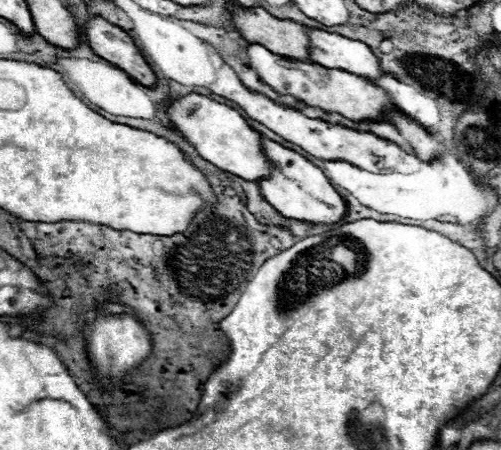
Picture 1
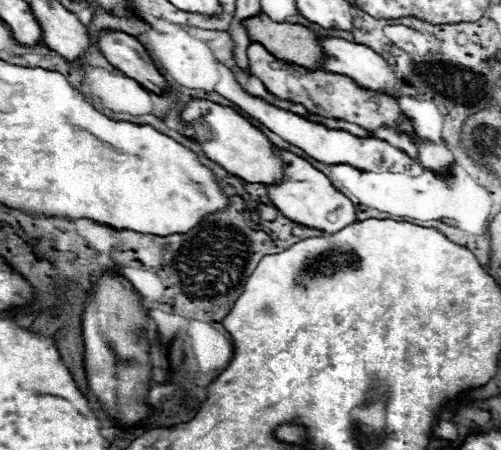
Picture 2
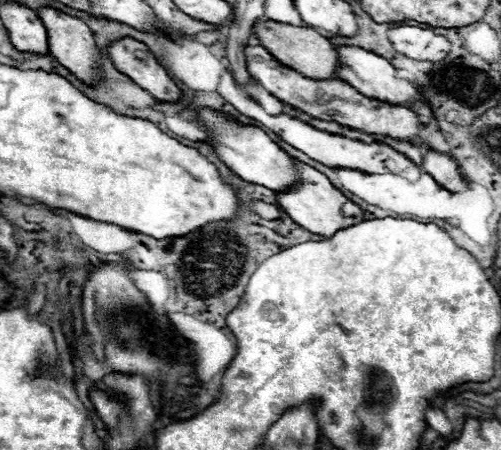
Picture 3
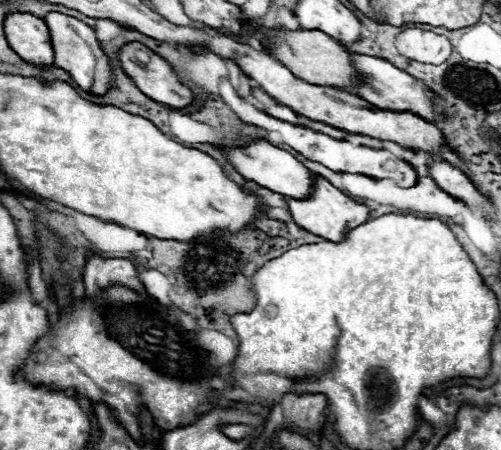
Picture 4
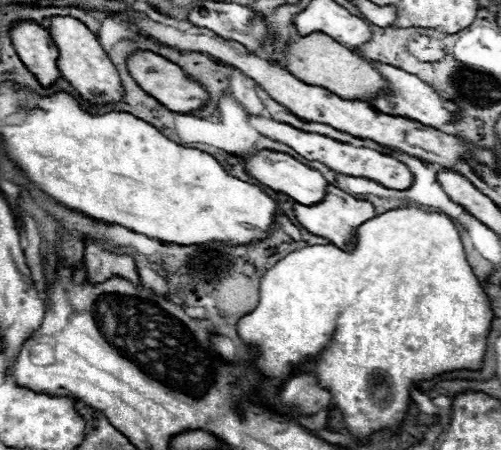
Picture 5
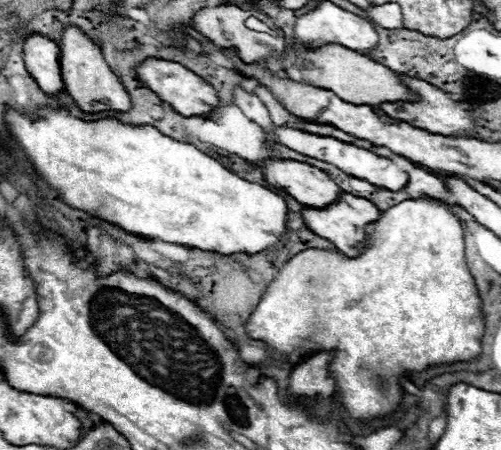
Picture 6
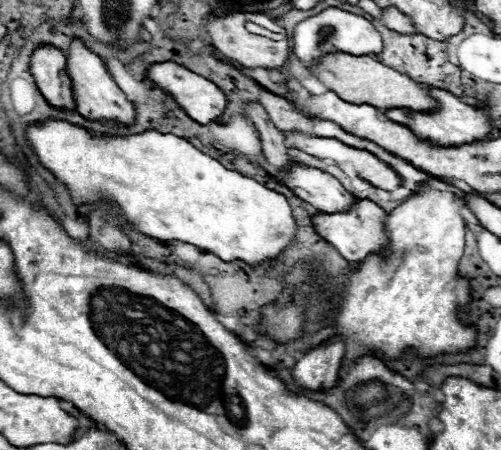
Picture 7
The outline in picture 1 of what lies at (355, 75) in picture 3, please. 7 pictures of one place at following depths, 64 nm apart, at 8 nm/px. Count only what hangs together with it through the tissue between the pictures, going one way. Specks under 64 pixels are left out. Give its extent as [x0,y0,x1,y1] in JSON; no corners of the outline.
[308,28,386,84]

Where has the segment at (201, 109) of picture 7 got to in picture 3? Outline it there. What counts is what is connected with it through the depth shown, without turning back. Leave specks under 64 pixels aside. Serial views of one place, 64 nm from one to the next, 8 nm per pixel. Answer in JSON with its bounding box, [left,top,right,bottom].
[108,38,182,102]

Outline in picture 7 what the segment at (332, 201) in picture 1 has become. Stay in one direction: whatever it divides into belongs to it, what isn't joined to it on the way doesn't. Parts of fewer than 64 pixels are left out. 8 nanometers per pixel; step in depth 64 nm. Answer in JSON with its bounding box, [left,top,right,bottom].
[314,198,390,264]

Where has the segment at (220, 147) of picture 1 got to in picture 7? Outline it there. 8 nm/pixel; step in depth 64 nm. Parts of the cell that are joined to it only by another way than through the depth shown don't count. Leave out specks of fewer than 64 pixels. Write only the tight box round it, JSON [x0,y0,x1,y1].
[280,164,356,214]

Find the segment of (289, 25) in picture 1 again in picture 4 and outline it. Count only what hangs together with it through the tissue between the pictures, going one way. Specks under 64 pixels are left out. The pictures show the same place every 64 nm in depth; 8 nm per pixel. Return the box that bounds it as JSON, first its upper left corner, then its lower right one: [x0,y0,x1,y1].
[270,30,362,92]

